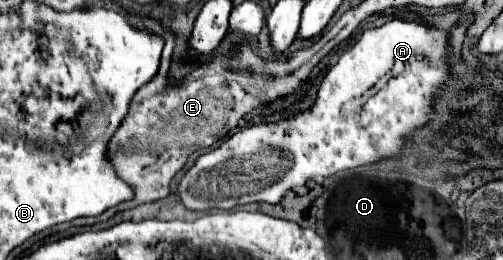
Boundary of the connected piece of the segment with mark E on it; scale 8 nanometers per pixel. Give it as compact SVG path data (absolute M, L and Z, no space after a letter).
M161 29L161 35L165 39L163 55L161 55L161 65L151 79L151 83L145 83L131 99L129 113L109 139L107 147L107 159L115 167L115 173L119 173L119 179L125 183L131 183L131 189L135 189L135 199L127 203L119 203L115 209L107 209L103 215L97 217L79 217L65 227L75 227L75 225L93 225L99 221L105 221L113 217L117 211L125 211L131 207L137 207L141 203L157 201L169 195L169 183L173 175L185 165L187 157L199 149L211 147L215 141L221 141L231 129L237 127L239 123L239 111L243 107L255 105L255 103L265 103L265 101L275 101L277 97L283 97L295 89L299 89L311 69L341 41L335 37L331 39L307 65L303 65L299 71L295 71L289 77L283 79L269 79L263 81L259 77L253 77L249 73L241 71L213 71L209 67L197 67L193 73L185 77L185 81L179 87L169 87L167 85L167 69L171 61L171 53L175 47L175 39L169 31Z

